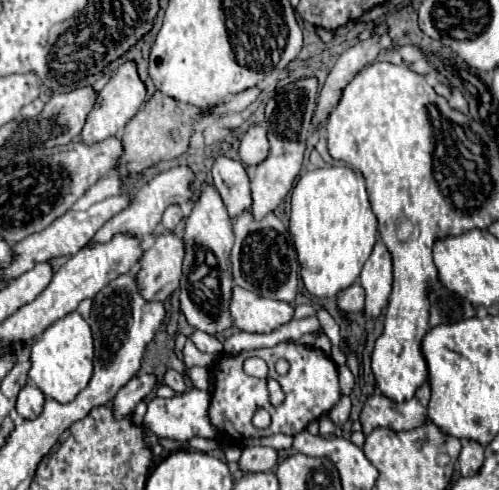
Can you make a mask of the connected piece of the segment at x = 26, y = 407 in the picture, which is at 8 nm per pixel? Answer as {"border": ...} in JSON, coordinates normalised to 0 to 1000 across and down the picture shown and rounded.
{"border":[[[48,784],[36,800],[36,816],[32,816],[32,841],[60,857],[72,853],[84,841],[88,829],[88,804],[68,788],[68,784]]]}

